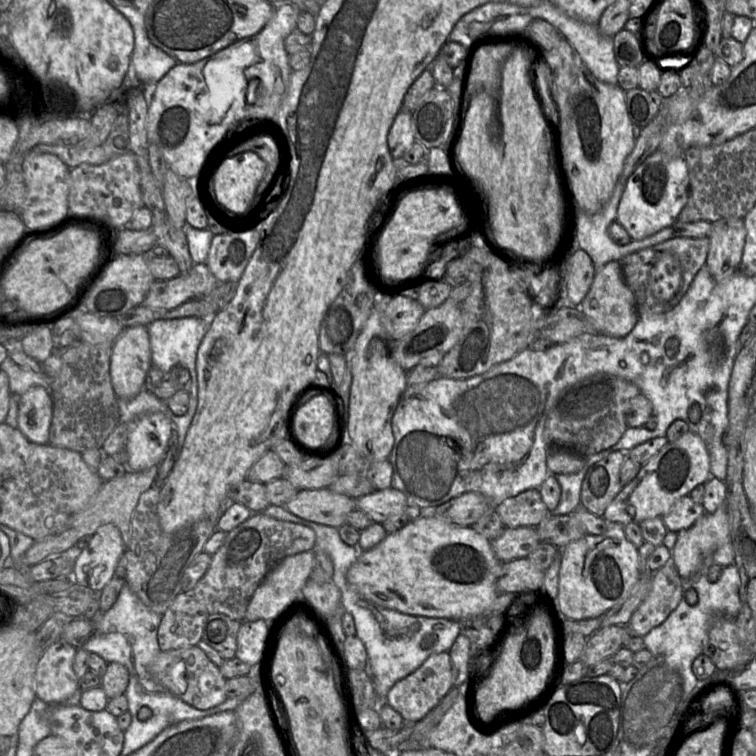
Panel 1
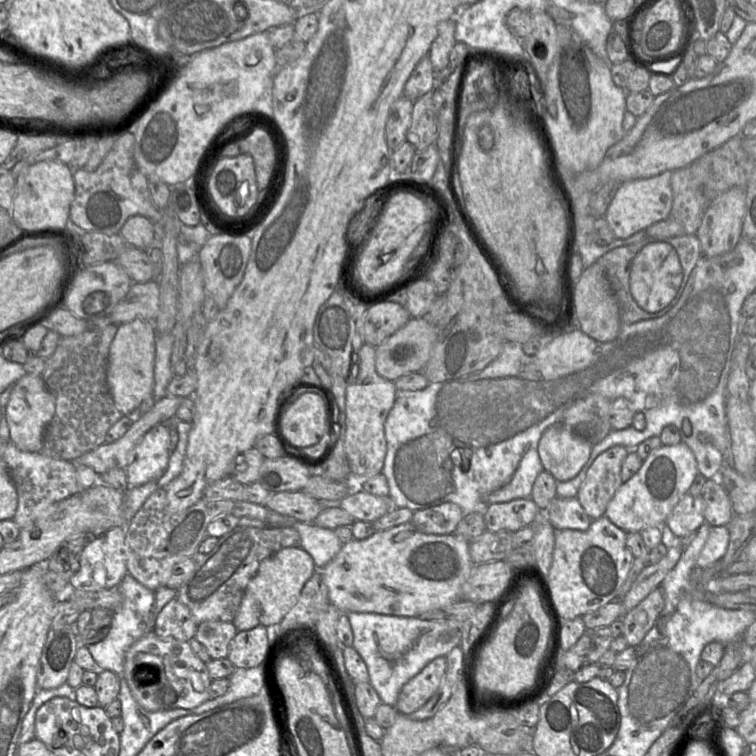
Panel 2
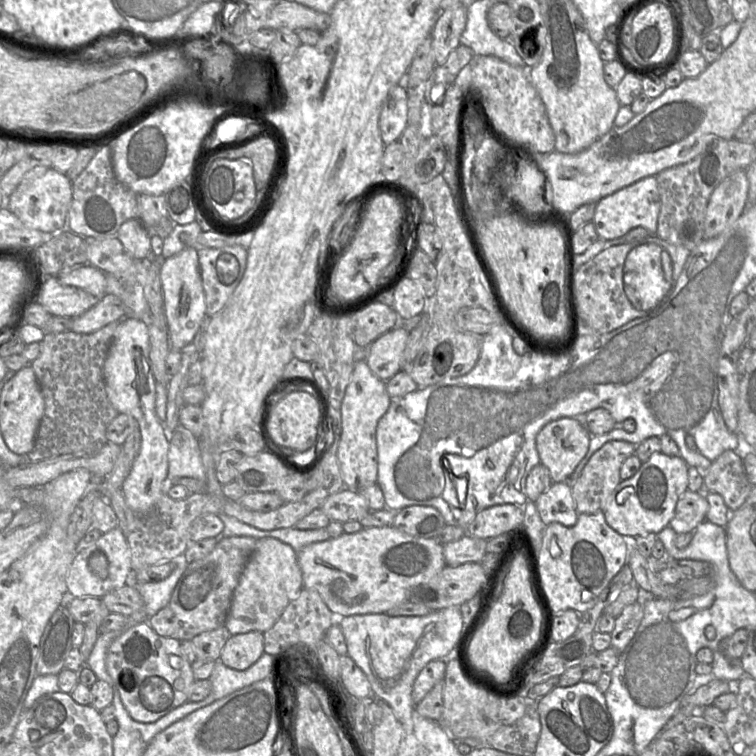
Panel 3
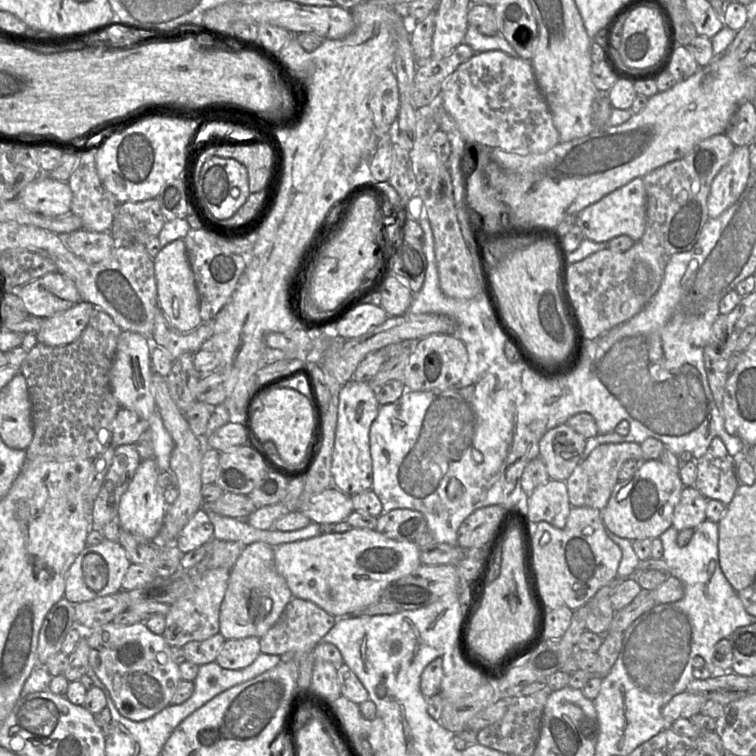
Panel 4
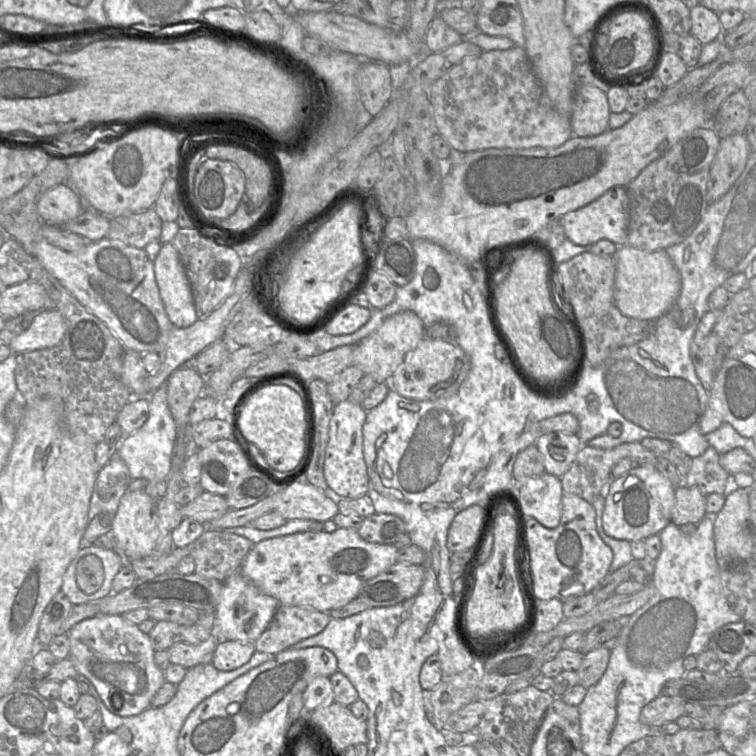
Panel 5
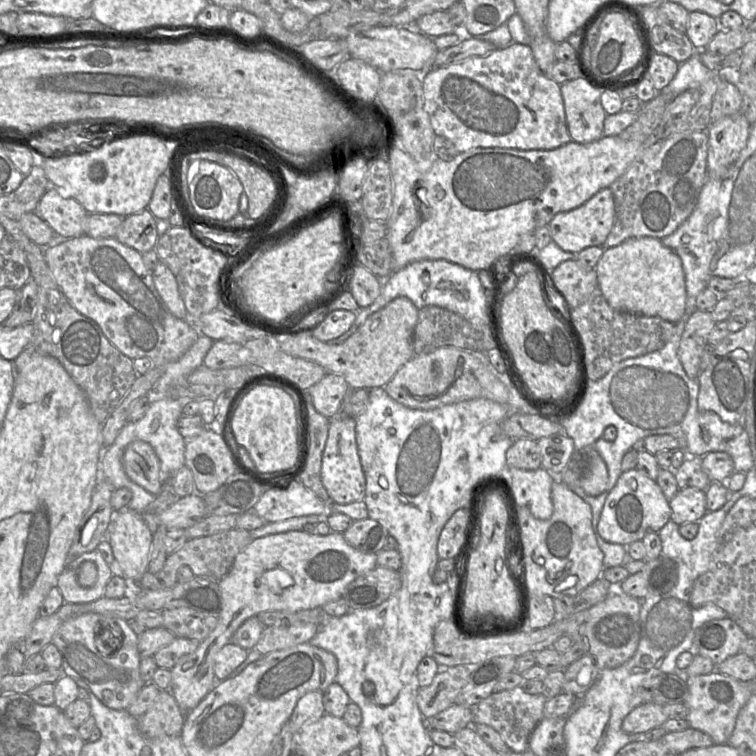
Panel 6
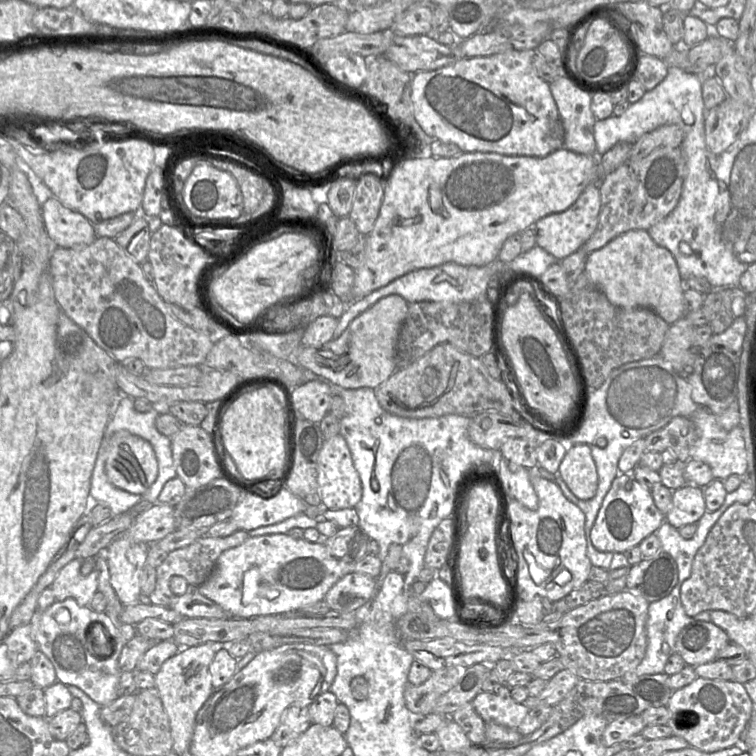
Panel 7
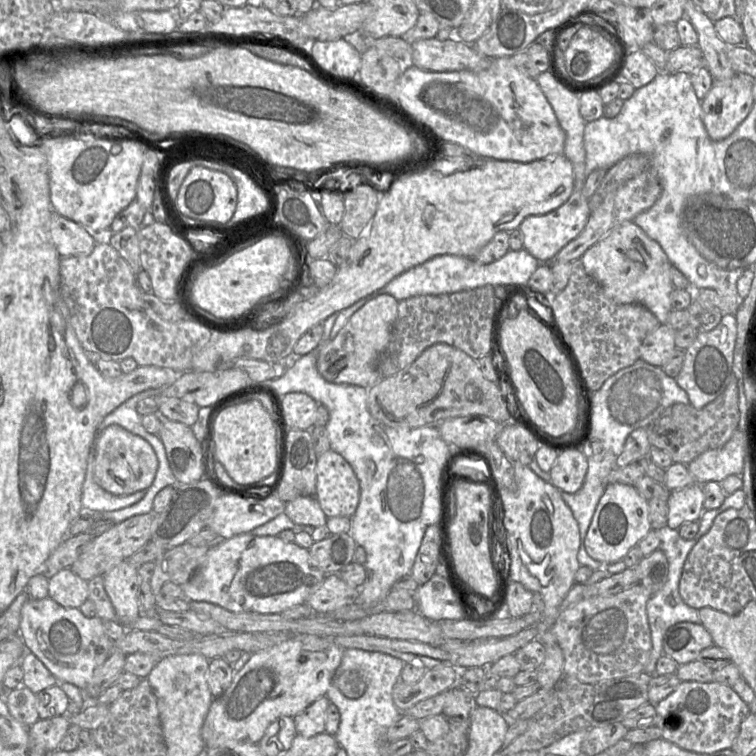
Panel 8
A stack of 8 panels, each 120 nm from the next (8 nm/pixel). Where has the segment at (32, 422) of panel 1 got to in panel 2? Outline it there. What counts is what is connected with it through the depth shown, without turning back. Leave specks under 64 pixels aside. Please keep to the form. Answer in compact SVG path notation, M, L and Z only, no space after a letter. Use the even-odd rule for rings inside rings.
M26 373L11 385L12 390L6 405L6 421L10 432L9 440L21 451L40 452L45 428L55 412L54 400L41 375Z

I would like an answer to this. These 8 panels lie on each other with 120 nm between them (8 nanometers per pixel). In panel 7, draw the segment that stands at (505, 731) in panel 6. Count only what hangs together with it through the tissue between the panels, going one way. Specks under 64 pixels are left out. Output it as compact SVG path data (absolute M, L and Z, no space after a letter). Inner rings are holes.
M507 686L491 693L480 692L472 701L476 712L485 723L495 723L517 729L530 708L518 703L511 697L511 689Z

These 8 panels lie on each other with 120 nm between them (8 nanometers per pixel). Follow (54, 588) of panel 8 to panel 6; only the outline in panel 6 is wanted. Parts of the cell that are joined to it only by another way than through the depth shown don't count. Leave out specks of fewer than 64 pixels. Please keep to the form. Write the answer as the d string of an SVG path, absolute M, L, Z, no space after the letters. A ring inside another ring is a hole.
M98 550L69 559L58 577L64 603L88 603L104 597L105 587L113 576L112 569Z

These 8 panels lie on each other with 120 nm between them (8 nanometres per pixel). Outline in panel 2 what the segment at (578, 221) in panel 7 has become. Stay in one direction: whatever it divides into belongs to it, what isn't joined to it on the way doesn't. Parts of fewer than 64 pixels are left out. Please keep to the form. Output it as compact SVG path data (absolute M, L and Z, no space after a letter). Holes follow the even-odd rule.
M665 171L650 178L635 179L620 184L604 215L615 239L626 239L670 216L673 204L672 172Z

